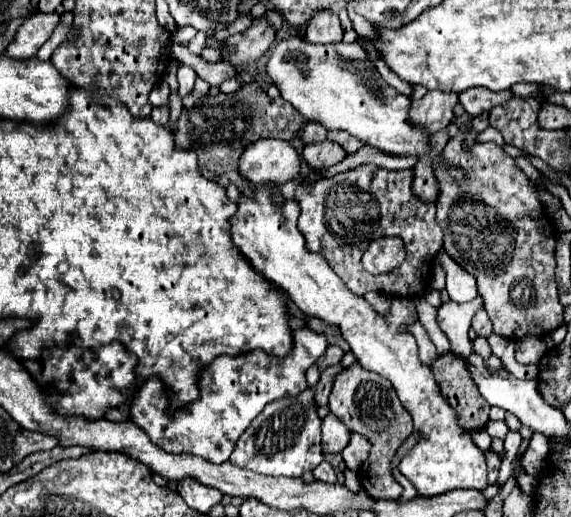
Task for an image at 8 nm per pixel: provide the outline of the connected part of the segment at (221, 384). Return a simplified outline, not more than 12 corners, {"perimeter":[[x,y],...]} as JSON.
{"perimeter":[[292,331],[284,359],[218,355],[200,397],[170,413],[150,377],[130,421],[168,453],[226,463],[266,403],[308,387],[324,333]]}

